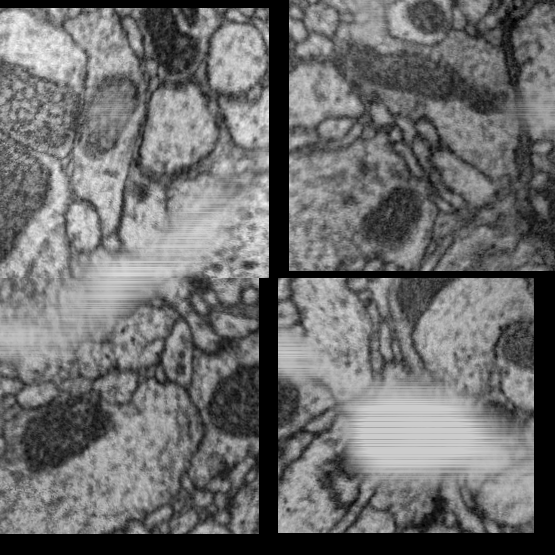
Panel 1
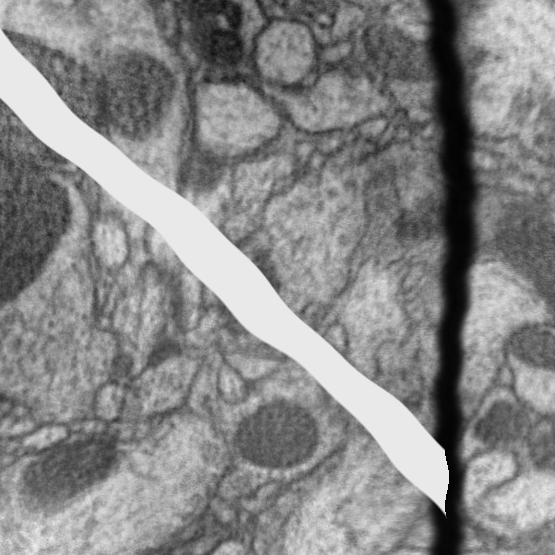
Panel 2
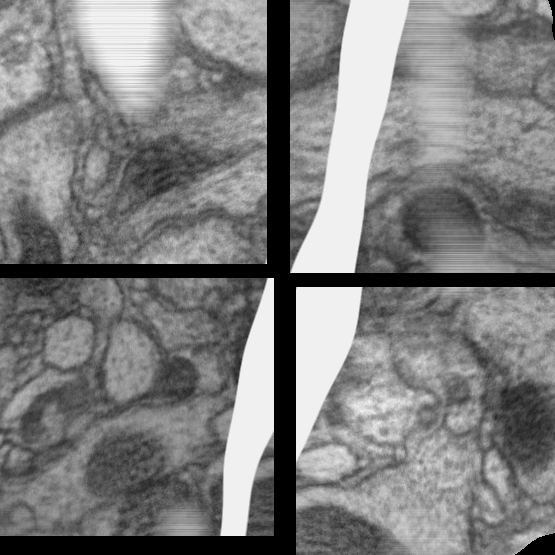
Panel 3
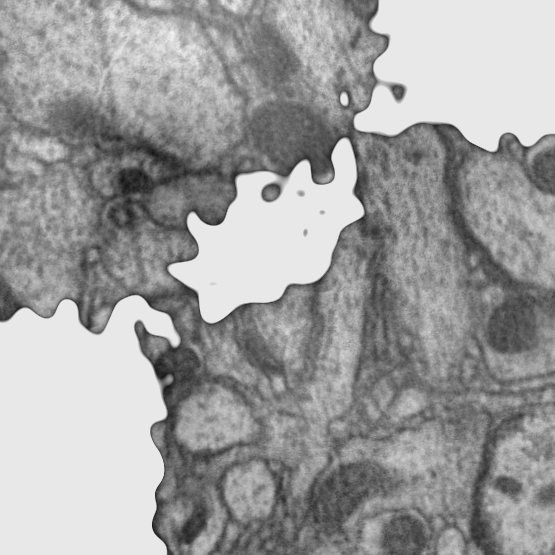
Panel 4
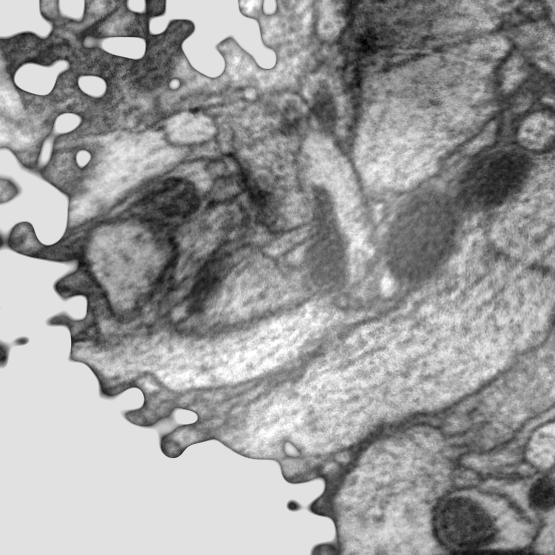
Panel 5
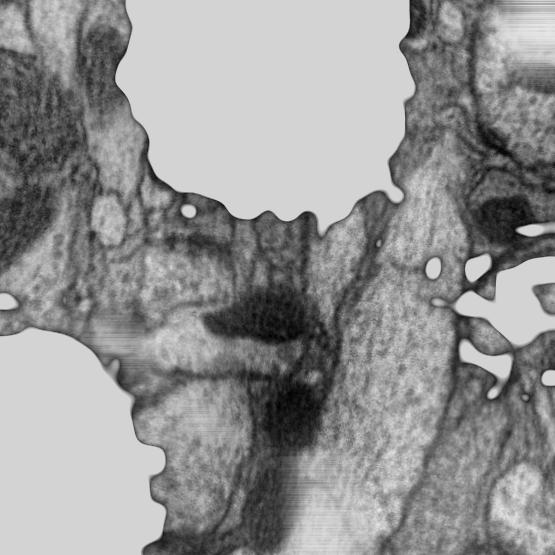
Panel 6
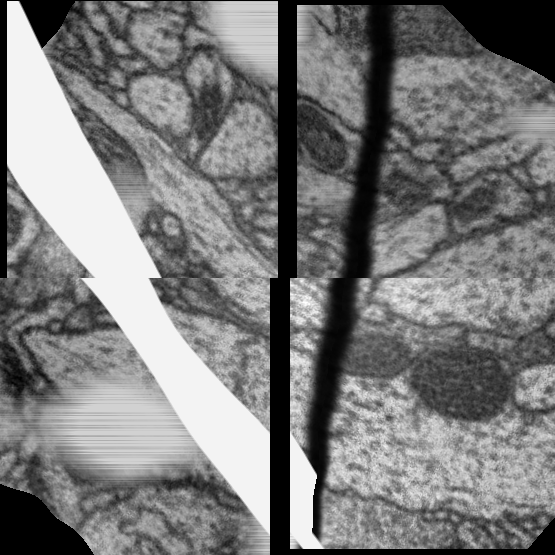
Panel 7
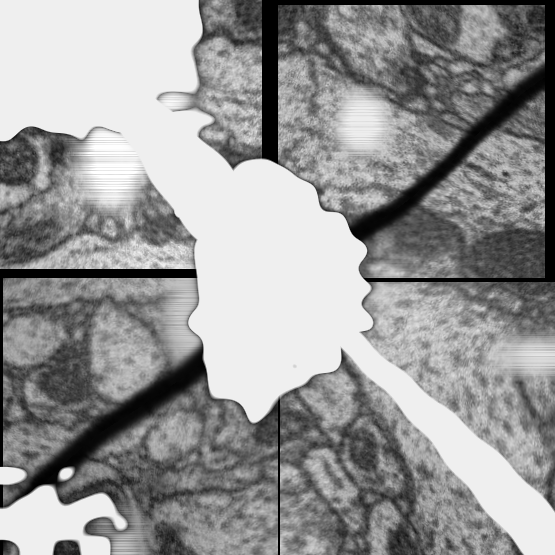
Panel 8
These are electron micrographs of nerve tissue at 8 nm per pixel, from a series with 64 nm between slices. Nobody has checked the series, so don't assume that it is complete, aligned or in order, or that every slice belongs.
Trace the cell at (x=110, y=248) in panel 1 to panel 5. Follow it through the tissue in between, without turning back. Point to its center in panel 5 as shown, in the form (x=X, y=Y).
(x=211, y=149)

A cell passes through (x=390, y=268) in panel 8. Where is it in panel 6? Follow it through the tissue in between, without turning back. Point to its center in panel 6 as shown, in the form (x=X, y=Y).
(x=256, y=388)

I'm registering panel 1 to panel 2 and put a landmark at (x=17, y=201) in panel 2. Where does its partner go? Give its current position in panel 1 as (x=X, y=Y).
(x=0, y=181)

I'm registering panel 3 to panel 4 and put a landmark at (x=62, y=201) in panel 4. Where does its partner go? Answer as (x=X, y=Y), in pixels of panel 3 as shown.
(x=447, y=471)

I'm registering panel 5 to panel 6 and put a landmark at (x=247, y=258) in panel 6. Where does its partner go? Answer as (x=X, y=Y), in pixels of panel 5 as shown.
(x=277, y=250)

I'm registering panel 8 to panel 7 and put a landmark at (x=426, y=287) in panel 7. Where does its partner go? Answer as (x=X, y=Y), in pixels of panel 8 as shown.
(x=410, y=322)

